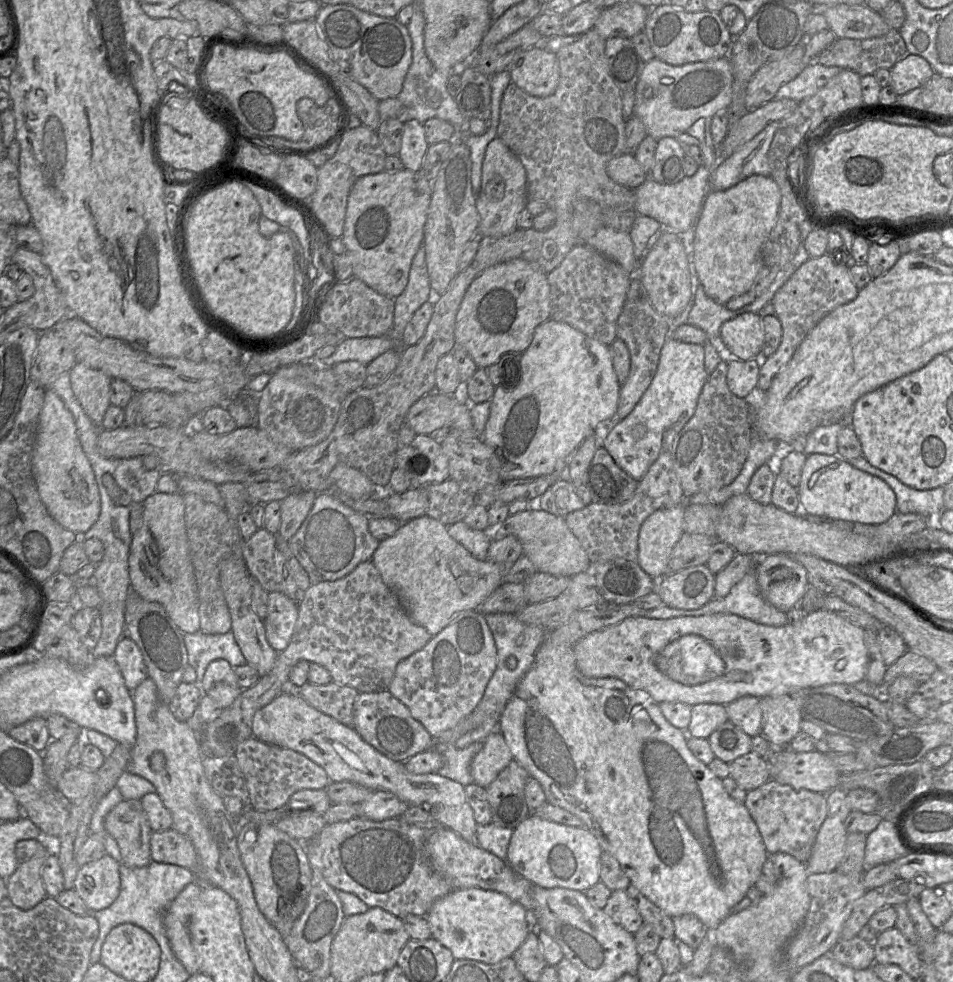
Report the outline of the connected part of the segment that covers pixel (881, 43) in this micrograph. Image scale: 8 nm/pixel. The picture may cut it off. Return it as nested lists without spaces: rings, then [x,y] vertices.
[[[891,28],[886,35],[881,37],[868,39],[837,38],[814,61],[824,66],[838,66],[846,70],[852,70],[860,76],[865,76],[874,74],[881,68],[890,70],[906,52],[906,44],[899,30]]]

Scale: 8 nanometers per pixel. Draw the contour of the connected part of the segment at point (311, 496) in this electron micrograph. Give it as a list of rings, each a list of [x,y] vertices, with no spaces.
[[[294,492],[281,501],[281,522],[278,535],[284,540],[296,534],[308,516],[318,493]]]

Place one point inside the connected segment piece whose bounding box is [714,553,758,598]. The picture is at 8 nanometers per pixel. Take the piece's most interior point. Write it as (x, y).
(741, 564)

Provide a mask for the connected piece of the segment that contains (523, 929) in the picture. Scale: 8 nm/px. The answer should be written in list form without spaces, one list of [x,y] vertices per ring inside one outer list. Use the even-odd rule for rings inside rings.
[[[479,887],[453,889],[438,899],[425,915],[432,938],[448,948],[454,959],[471,959],[487,964],[512,957],[531,931],[526,909],[506,895]]]

